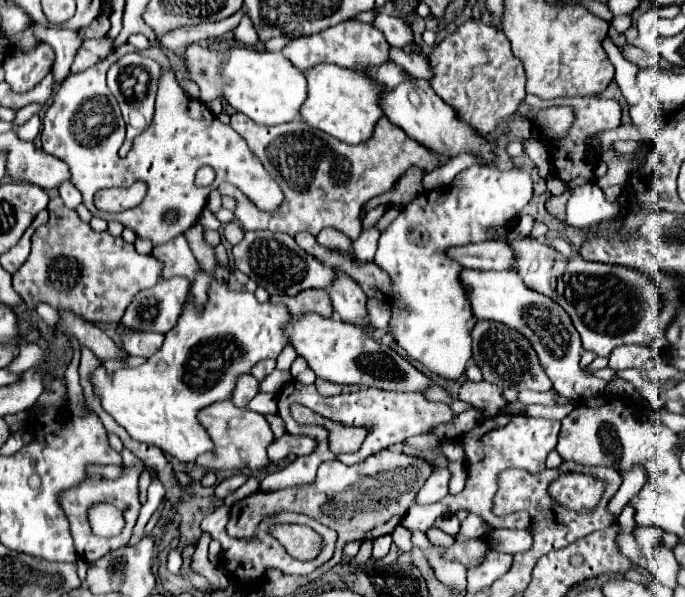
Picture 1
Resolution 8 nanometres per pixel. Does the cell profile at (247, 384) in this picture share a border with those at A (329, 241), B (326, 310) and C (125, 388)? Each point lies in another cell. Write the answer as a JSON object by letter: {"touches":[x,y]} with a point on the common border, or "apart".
{"A":"apart","B":"apart","C":{"touches":[235,383]}}

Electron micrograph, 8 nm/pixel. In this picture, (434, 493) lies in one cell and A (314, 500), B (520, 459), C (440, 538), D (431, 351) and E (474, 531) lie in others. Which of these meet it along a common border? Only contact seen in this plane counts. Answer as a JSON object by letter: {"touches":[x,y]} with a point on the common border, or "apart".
{"A":{"touches":[421,487]},"B":{"touches":[434,503]},"C":"apart","D":"apart","E":"apart"}

